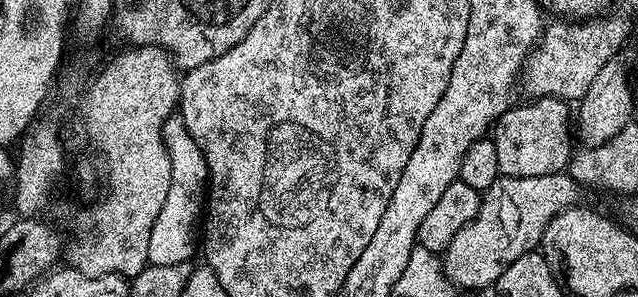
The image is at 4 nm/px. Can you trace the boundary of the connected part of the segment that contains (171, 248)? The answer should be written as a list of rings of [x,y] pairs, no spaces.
[[[179,115],[168,118],[164,124],[164,142],[172,164],[170,195],[162,203],[162,211],[150,235],[149,265],[173,265],[183,261],[191,262],[192,252],[198,249],[198,226],[202,221],[202,210],[206,205],[206,190],[209,188],[206,159],[194,143],[190,131],[186,131],[184,121]]]

